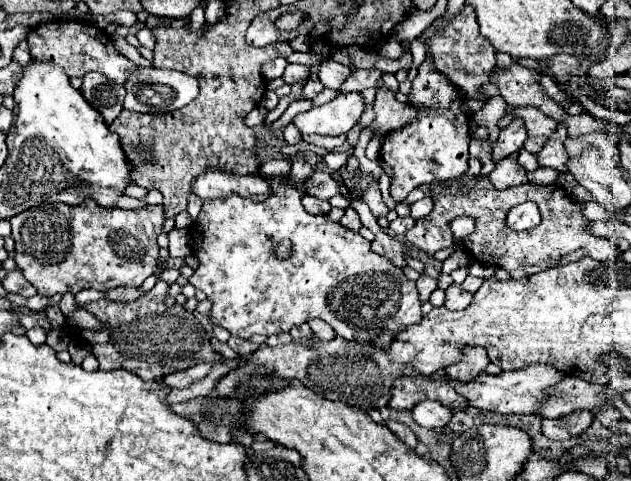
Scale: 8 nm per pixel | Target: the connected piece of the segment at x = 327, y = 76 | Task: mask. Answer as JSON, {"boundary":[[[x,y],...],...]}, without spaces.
{"boundary":[[[325,60],[319,64],[319,80],[327,88],[339,88],[349,74],[351,74],[351,70],[335,60]]]}

